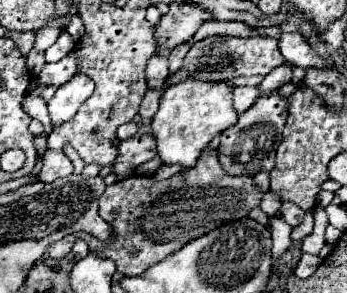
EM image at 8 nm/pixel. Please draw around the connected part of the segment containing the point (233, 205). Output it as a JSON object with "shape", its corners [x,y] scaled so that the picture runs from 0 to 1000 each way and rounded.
{"shape":[[[585,522],[568,563],[533,590],[510,590],[476,618],[441,618],[435,604],[378,597],[303,645],[285,676],[285,730],[331,782],[331,816],[291,829],[256,795],[210,795],[176,823],[141,836],[141,877],[176,884],[199,863],[222,809],[245,816],[256,850],[297,884],[320,884],[337,925],[360,945],[406,939],[435,904],[510,863],[545,823],[695,741],[741,706],[752,652],[735,638],[729,604],[660,604],[631,549],[625,522]]]}

